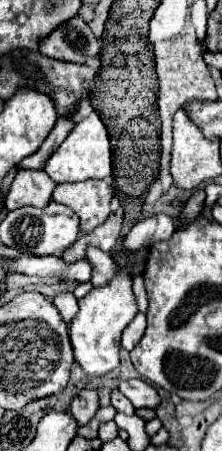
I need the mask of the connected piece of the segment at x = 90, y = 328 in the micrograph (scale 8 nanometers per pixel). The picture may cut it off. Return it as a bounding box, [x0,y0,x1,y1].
[70,268,138,376]

